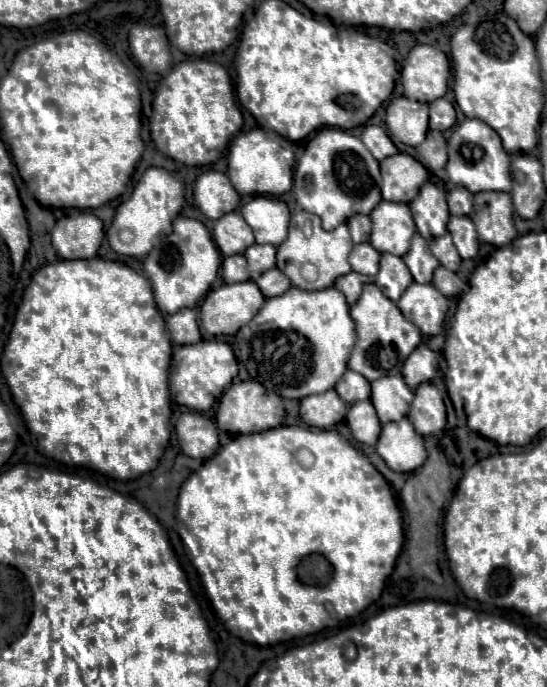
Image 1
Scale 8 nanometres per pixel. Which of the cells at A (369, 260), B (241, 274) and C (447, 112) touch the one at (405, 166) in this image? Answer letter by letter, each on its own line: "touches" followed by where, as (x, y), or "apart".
A: apart
B: apart
C: apart

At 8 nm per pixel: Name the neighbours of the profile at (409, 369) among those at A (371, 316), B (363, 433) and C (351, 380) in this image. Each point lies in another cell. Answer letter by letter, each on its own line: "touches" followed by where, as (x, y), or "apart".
A: touches (408, 356)
B: apart
C: apart

